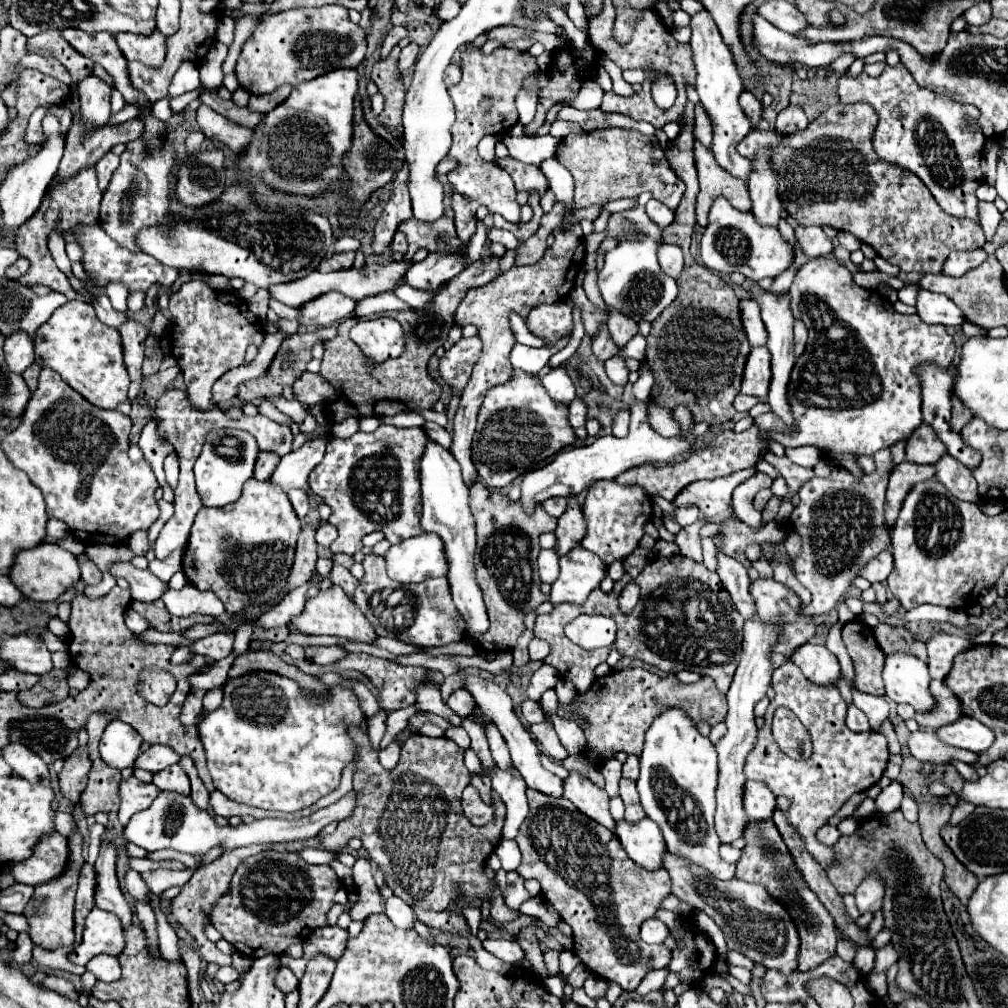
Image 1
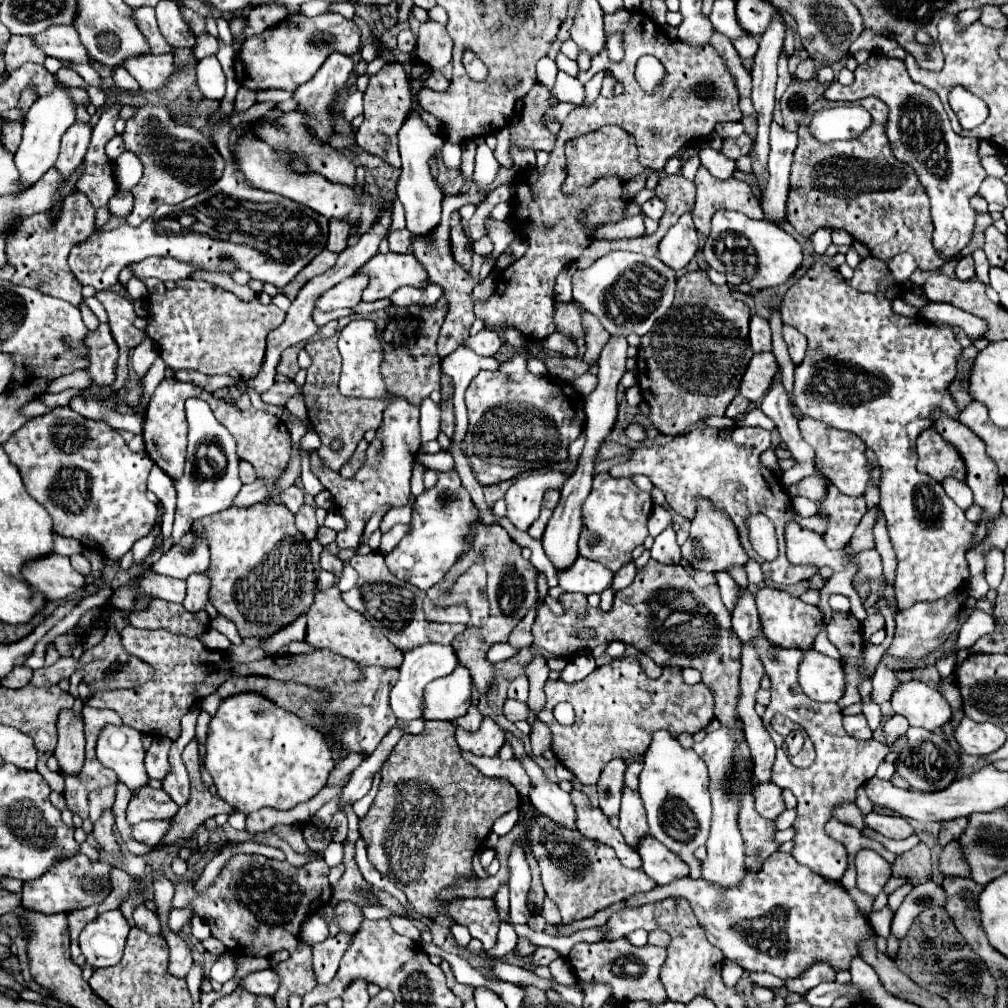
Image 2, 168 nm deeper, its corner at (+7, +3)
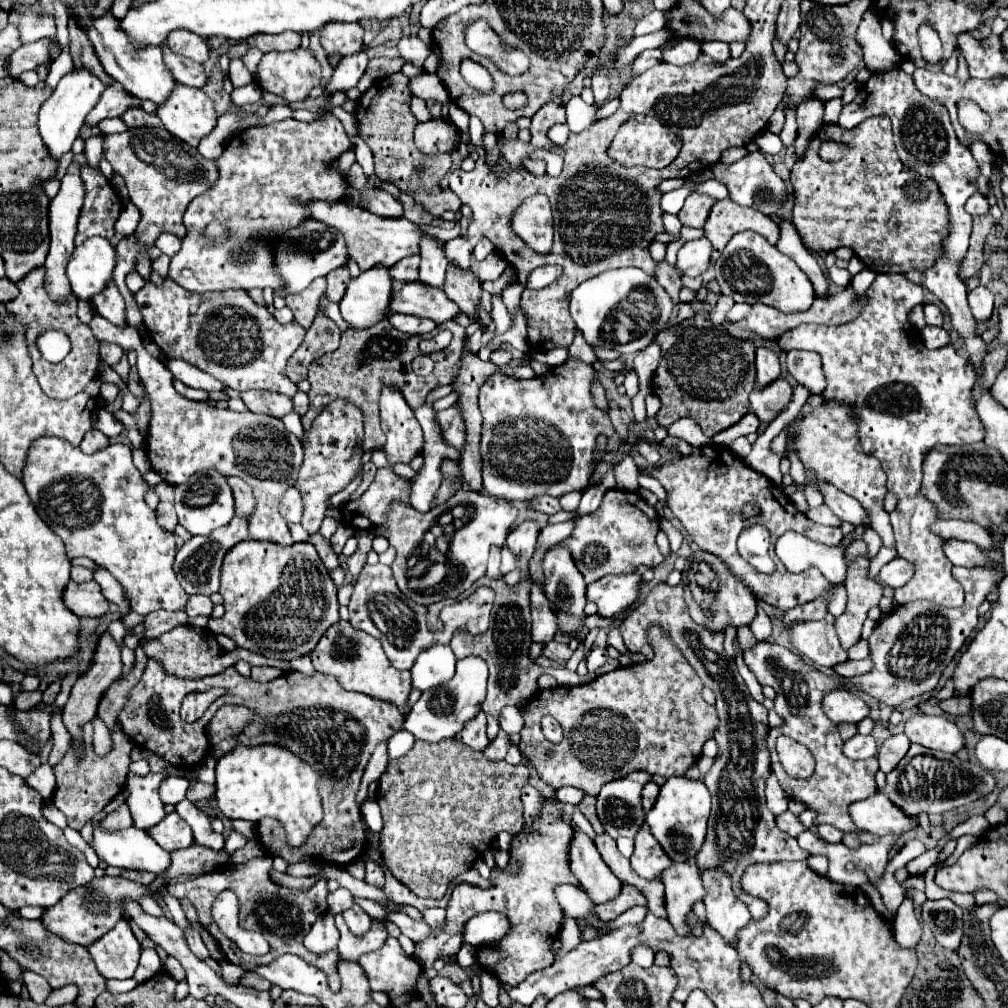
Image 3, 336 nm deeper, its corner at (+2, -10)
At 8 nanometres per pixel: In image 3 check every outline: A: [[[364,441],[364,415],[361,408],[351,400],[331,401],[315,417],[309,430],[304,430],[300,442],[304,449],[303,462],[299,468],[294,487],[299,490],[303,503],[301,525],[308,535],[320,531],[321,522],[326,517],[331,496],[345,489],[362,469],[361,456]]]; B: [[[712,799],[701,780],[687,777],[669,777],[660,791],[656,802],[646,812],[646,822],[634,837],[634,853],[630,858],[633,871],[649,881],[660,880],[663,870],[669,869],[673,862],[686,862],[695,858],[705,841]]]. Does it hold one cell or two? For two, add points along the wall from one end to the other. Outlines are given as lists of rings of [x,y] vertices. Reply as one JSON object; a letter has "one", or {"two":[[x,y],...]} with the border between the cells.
{"A":"one","B":{"two":[[646,822],[647,828],[663,851],[673,861]]}}

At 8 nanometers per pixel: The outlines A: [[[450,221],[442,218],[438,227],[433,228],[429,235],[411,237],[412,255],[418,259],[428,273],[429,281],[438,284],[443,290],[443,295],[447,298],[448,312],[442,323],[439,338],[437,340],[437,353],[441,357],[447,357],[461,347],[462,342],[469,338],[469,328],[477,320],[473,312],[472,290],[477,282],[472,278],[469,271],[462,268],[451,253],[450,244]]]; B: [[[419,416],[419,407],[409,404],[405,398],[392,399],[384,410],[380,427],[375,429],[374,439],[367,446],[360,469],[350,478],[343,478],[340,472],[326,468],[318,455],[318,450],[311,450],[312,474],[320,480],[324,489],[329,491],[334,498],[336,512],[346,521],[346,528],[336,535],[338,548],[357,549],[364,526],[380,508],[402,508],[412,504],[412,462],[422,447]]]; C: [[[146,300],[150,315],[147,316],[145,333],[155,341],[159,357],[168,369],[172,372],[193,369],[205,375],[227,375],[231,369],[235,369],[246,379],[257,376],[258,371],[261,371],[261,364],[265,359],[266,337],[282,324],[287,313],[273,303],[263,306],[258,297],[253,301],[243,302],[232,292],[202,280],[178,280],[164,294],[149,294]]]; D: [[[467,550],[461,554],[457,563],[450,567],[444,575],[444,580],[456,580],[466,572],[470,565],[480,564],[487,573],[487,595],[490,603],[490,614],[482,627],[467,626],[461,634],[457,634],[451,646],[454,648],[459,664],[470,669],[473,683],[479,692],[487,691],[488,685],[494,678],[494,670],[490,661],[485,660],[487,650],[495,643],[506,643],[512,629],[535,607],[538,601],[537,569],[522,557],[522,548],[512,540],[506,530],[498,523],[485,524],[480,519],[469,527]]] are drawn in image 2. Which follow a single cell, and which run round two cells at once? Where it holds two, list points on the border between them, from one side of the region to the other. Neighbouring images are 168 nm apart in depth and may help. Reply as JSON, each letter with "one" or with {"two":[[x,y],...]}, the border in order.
{"A":"one","B":"one","C":"one","D":"one"}

